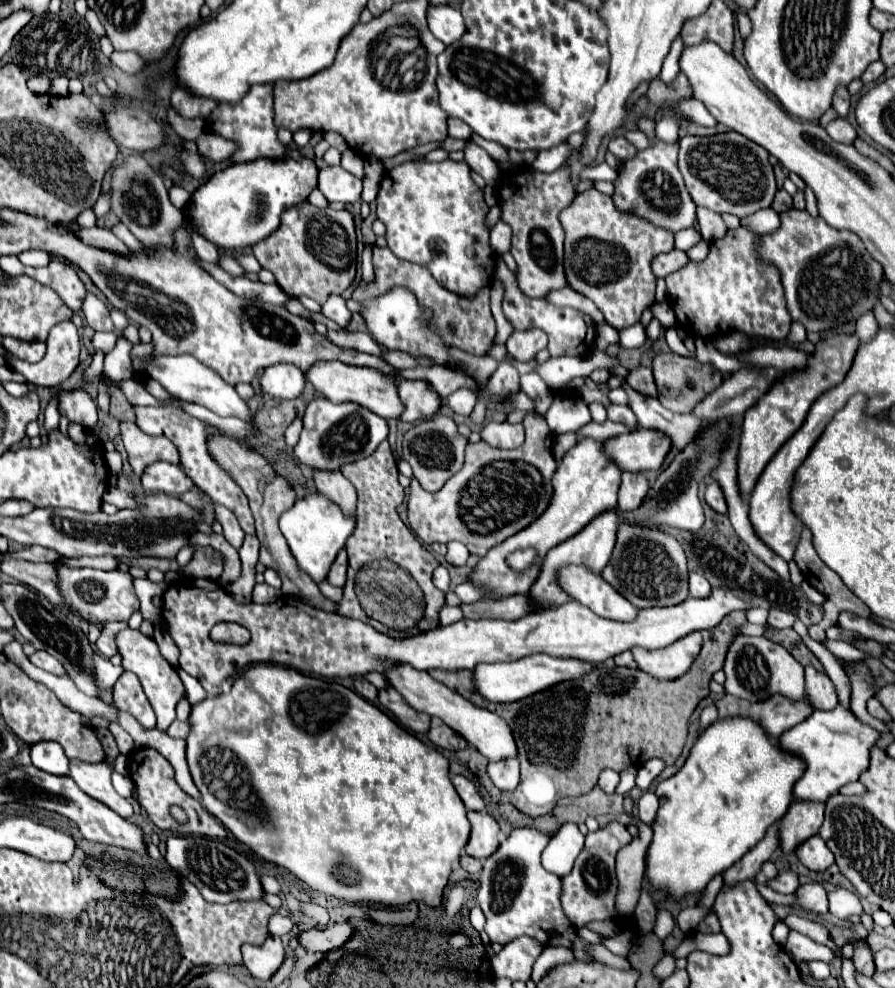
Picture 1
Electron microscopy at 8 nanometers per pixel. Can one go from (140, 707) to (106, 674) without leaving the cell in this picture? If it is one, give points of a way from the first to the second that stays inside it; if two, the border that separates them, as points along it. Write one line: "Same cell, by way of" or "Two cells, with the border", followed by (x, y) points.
Two cells, with the border (114, 706), (112, 692), (115, 683), (117, 682), (117, 679), (124, 673), (124, 671)

